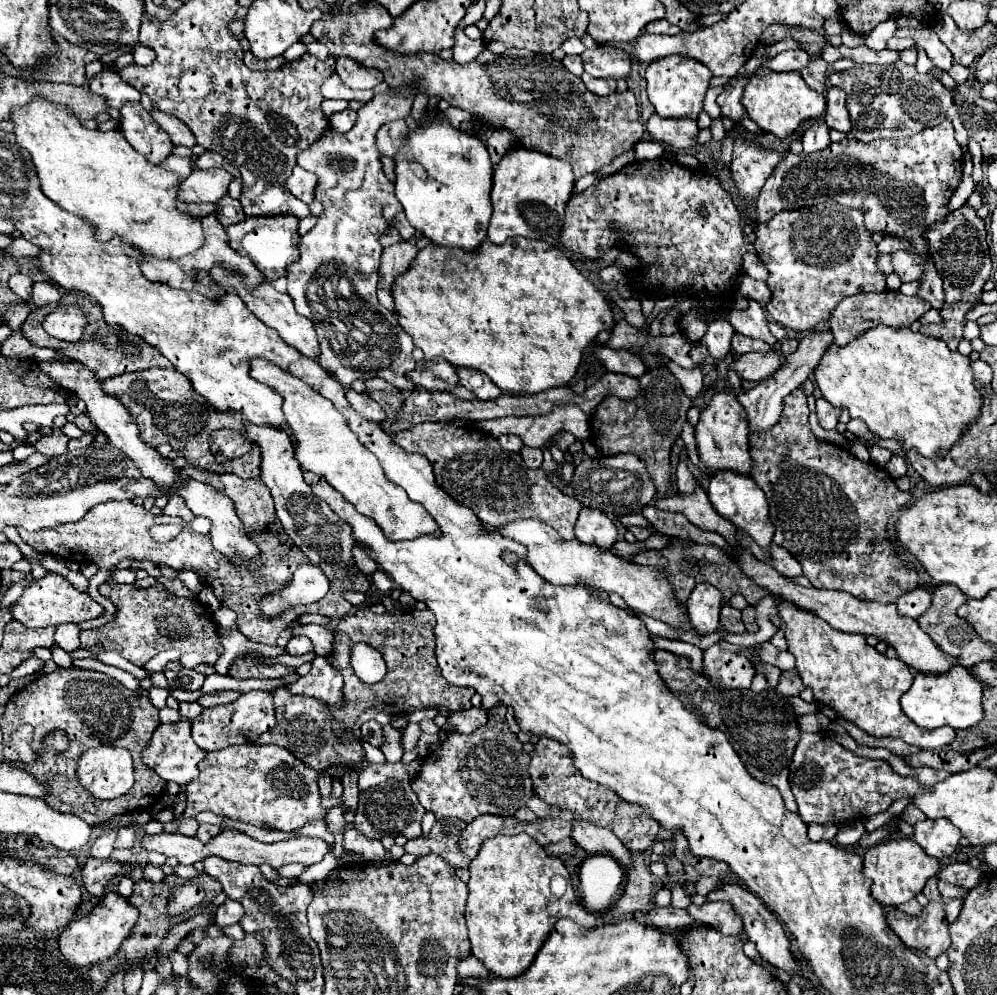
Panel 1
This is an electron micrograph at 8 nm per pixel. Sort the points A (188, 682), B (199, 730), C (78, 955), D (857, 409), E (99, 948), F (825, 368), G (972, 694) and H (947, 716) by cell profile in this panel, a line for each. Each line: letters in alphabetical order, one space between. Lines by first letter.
A
B
C E
D F
G H

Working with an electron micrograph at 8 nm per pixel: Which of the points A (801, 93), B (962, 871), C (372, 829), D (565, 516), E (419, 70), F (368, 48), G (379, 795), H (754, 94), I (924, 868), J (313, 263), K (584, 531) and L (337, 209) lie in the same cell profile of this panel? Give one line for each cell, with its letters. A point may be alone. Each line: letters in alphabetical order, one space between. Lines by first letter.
A H
B
C G
D
E F
I
J L
K

